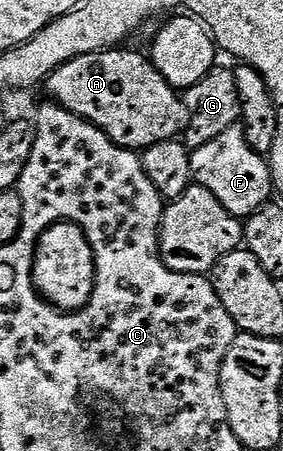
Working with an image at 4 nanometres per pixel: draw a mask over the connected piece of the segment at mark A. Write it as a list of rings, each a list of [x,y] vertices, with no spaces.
[[[107,48],[74,57],[46,78],[44,89],[57,104],[91,121],[125,149],[141,151],[161,141],[175,140],[184,125],[183,98],[160,75],[149,56],[125,53],[124,49]]]

